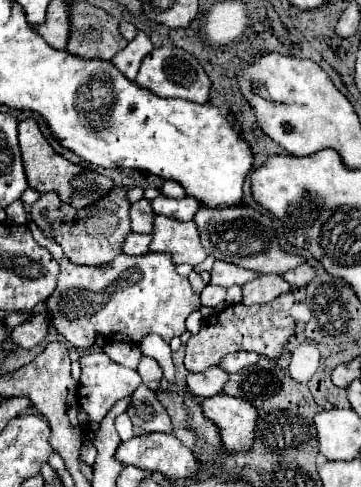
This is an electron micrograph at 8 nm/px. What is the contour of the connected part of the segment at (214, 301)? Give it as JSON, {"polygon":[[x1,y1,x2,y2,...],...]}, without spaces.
{"polygon":[[206,285,202,289,200,297,202,297,202,305,206,305,206,307,218,307,226,299,226,289,224,287,216,287,216,285]]}

